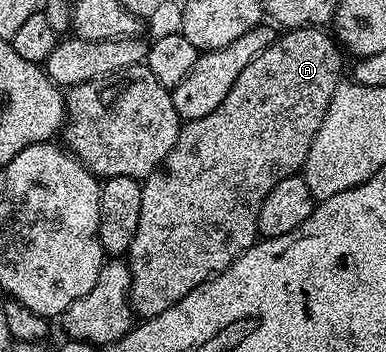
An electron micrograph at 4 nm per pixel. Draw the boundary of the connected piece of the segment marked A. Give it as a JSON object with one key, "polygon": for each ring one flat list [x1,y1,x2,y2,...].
{"polygon":[[321,27,291,29,282,32,269,44,267,51,263,51,263,55,255,55,255,59,251,59,251,63,247,63,247,67,243,67,239,79,235,79,235,87,231,87,231,91,227,91,227,99,223,99,223,103,219,103,219,107,215,107,215,111,211,111,211,115,203,115,203,119,191,119,182,124,175,147,171,147,171,151,157,166,157,170,144,178,141,186,139,227,135,227,135,239,131,239,131,247,127,254,127,264,131,275,129,304,132,305,133,312,138,318,154,317,167,311,167,307,179,303,179,299,183,299,183,295,187,295,203,282,213,280,232,261,239,259,239,255,243,255,243,251,250,249,258,240,257,220,259,219,259,207,263,207,263,199,267,199,267,195,275,187,275,183,288,177,296,177,304,170,307,151,311,151,315,131,319,131,319,127,323,123,323,115,327,115,331,95,335,95,335,87,343,77,343,73,341,73,342,50,339,48,338,42,330,34,329,38,325,32,326,30]]}

